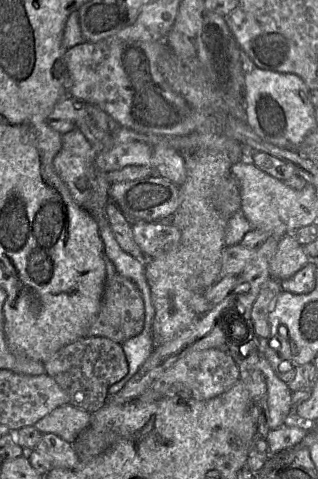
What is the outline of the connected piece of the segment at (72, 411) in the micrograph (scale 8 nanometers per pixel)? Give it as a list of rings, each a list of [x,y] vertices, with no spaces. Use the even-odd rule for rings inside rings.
[[[71,404],[62,405],[34,424],[40,433],[54,433],[69,443],[89,425],[91,413]]]

